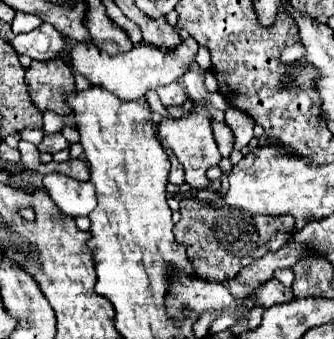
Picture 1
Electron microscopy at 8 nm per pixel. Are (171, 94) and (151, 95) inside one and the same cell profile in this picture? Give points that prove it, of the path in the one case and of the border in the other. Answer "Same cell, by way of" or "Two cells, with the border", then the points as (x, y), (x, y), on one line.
Two cells, with the border (157, 90), (157, 94), (159, 94), (159, 98), (161, 98), (161, 102), (163, 102), (163, 106), (165, 107)

